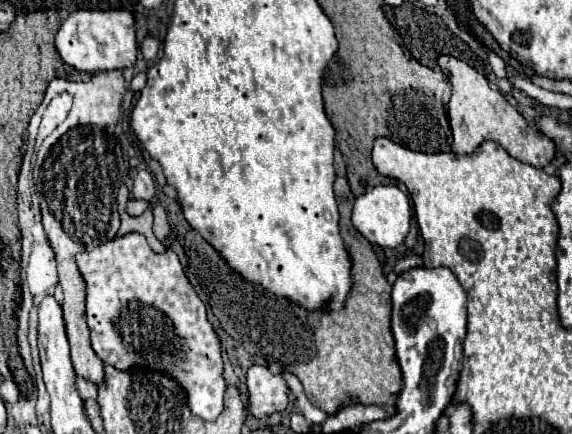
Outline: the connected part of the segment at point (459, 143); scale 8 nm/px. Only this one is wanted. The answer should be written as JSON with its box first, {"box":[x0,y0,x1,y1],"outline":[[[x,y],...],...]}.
{"box":[438,56,554,168],"outline":[[[440,56],[438,66],[442,72],[448,76],[452,84],[452,98],[448,102],[448,120],[452,128],[452,150],[458,154],[470,154],[474,152],[484,140],[494,140],[498,142],[512,158],[526,162],[536,168],[544,168],[546,164],[552,162],[554,158],[554,142],[546,138],[536,126],[534,130],[530,124],[522,118],[522,114],[508,104],[508,100],[492,90],[488,86],[488,80],[478,74],[472,66],[466,62],[454,58],[454,56]]]}

